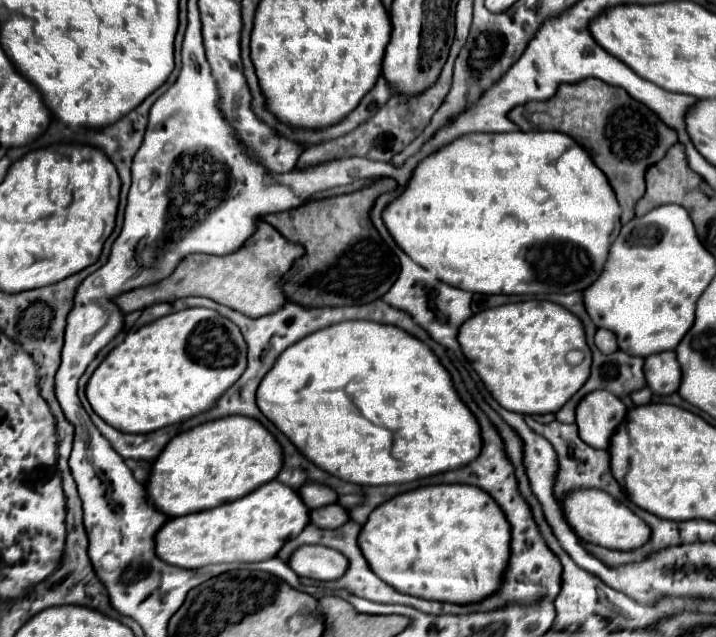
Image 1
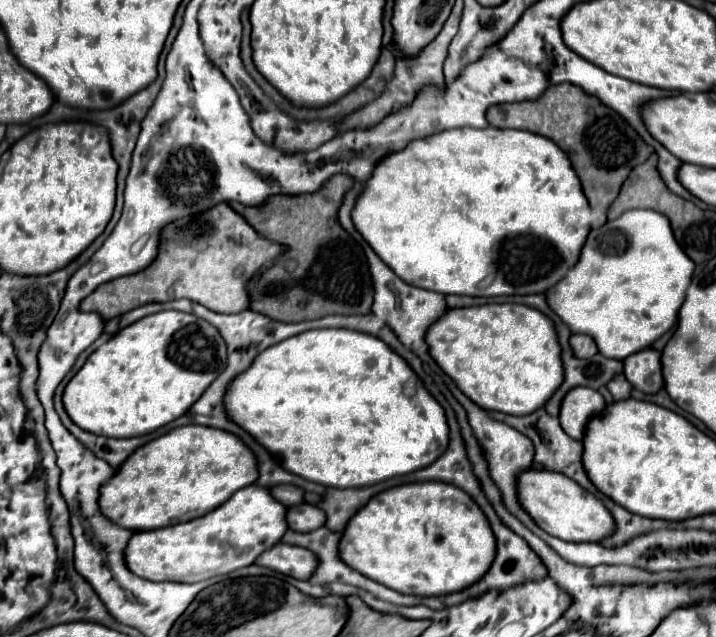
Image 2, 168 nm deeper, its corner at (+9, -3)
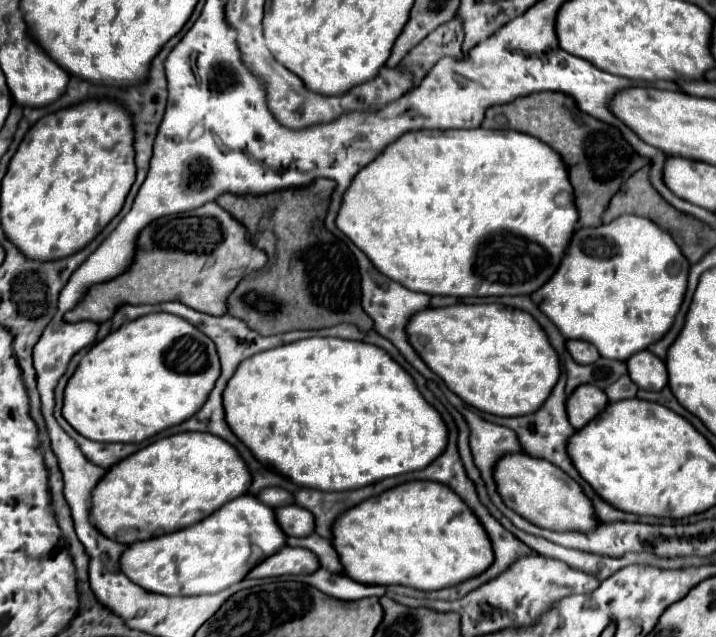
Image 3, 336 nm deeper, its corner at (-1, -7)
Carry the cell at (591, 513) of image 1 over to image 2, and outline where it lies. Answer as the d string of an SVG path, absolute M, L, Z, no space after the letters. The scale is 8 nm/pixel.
M522 472L518 478L518 494L522 506L530 512L534 522L544 532L566 542L602 542L610 534L610 528L614 528L610 512L606 512L606 508L602 508L602 504L598 504L590 492L578 488L578 484L574 484L574 480L568 476L558 476L558 472Z

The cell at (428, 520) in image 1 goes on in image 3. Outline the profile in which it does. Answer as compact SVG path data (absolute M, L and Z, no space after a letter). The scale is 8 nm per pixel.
M412 480L394 486L344 510L332 524L332 546L344 564L344 574L360 584L402 584L418 590L438 590L456 586L492 564L488 534L474 512L448 486L430 480Z

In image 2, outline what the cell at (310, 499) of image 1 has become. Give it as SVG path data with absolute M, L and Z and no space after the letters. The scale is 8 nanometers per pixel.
M282 484L282 486L274 486L274 488L270 488L270 494L278 500L278 502L282 502L284 506L298 506L298 504L302 504L304 502L304 490L302 488L298 488L298 486L286 486L286 484Z

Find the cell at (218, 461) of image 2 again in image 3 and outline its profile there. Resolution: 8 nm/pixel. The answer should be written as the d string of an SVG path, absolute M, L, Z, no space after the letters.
M182 432L168 438L162 438L140 452L128 456L128 460L120 460L120 464L106 470L106 476L100 478L90 496L90 520L94 528L98 528L106 538L116 540L120 544L134 544L140 540L148 540L152 536L162 536L168 532L176 532L180 528L192 526L212 512L220 508L240 494L246 494L250 486L250 472L246 462L240 458L234 446L226 440L204 434L204 432Z

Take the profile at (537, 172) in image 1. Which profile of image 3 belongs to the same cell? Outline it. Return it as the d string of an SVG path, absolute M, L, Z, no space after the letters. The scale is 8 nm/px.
M472 128L472 130L420 130L420 132L406 132L406 136L400 136L396 144L388 144L390 148L384 148L372 164L366 164L362 168L348 190L342 196L342 206L336 216L336 228L344 232L376 266L378 272L384 276L400 282L408 290L424 292L424 294L440 294L440 296L526 296L538 290L548 278L556 272L564 248L570 240L570 234L576 226L576 206L572 200L572 190L562 192L560 188L572 188L568 180L568 170L562 162L562 158L546 144L536 140L534 136L516 132L516 130L484 130L484 128Z

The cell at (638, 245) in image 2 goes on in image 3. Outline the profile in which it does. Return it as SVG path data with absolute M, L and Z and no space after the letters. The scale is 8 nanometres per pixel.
M624 214L614 218L610 224L576 230L564 252L564 260L556 270L556 276L552 276L552 280L548 280L540 292L532 292L530 298L538 310L552 320L566 340L586 340L594 344L604 358L628 360L632 354L658 342L674 324L674 316L686 292L688 268L688 260L682 256L668 232L660 230L648 218Z

